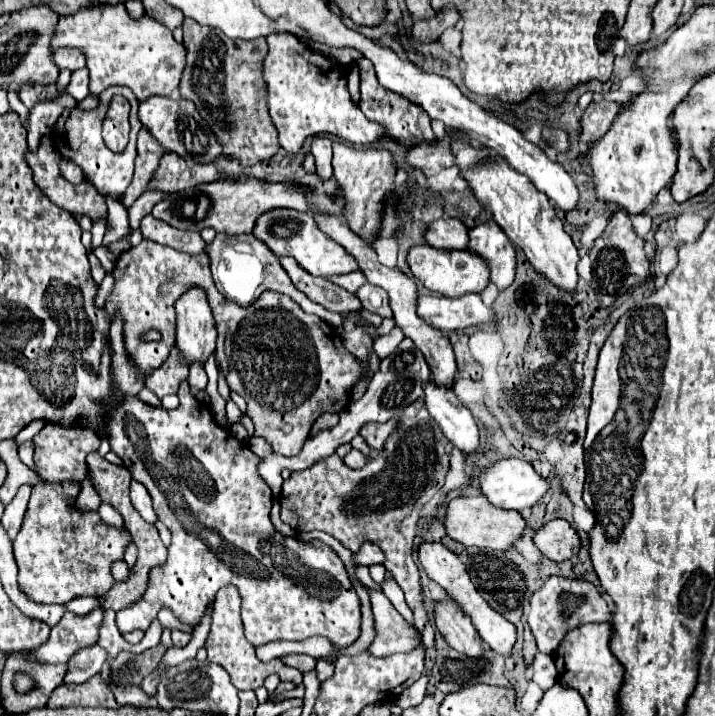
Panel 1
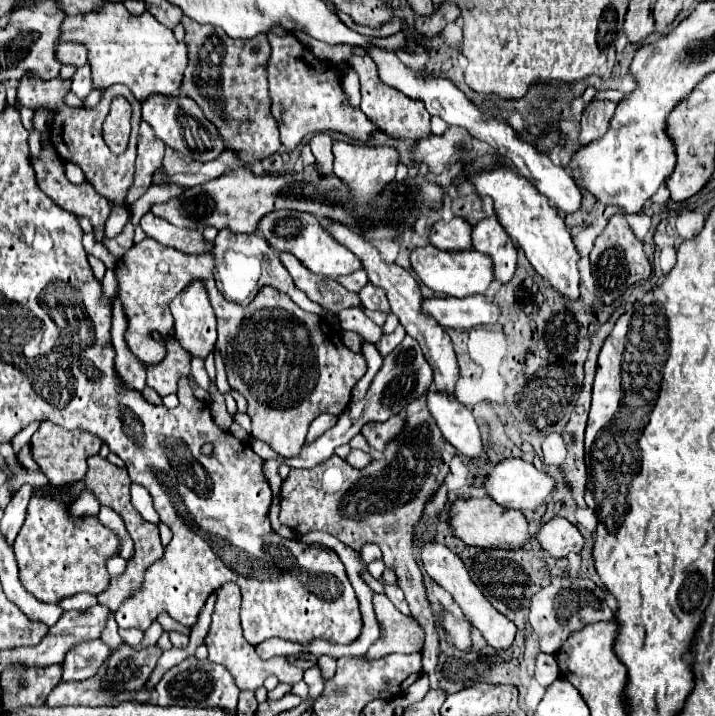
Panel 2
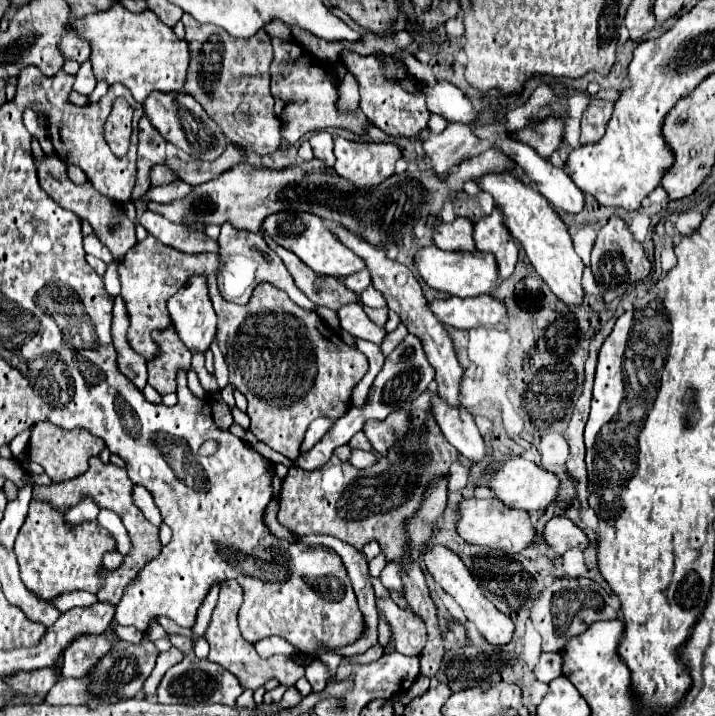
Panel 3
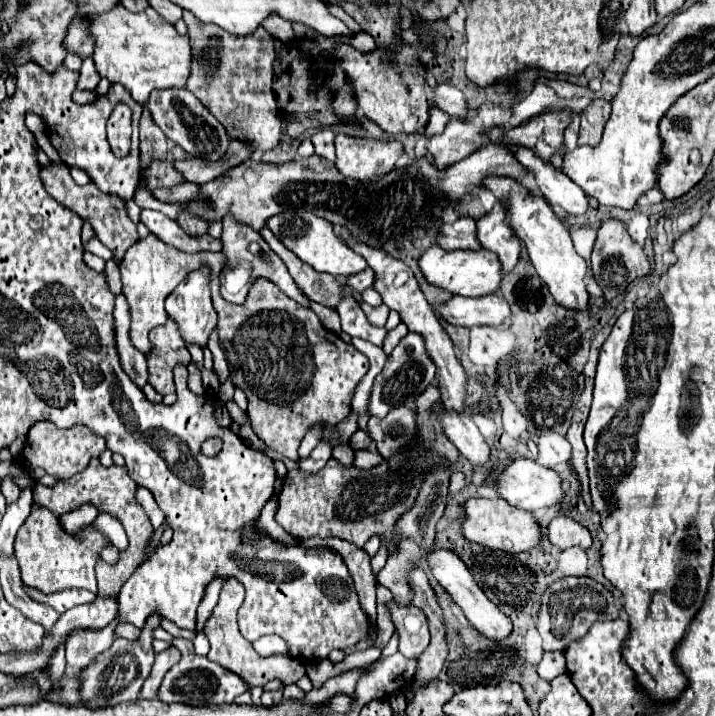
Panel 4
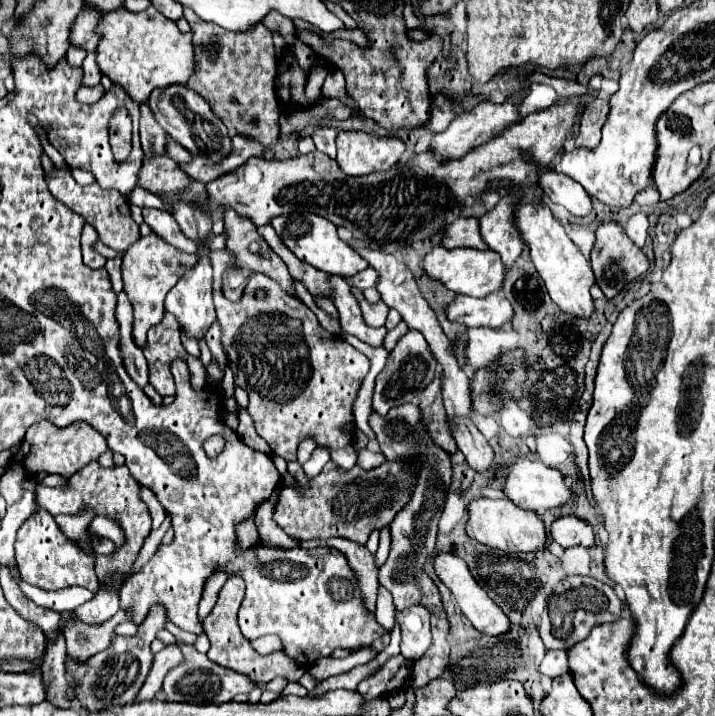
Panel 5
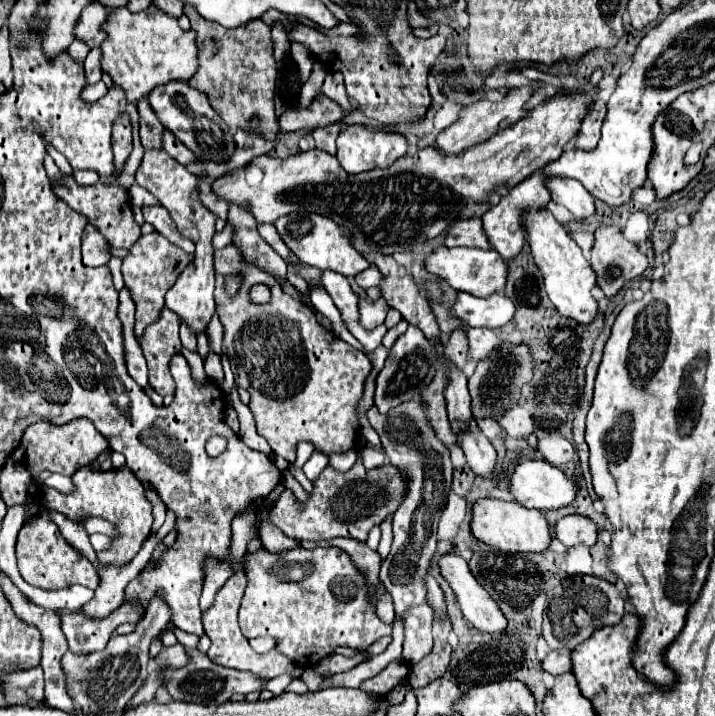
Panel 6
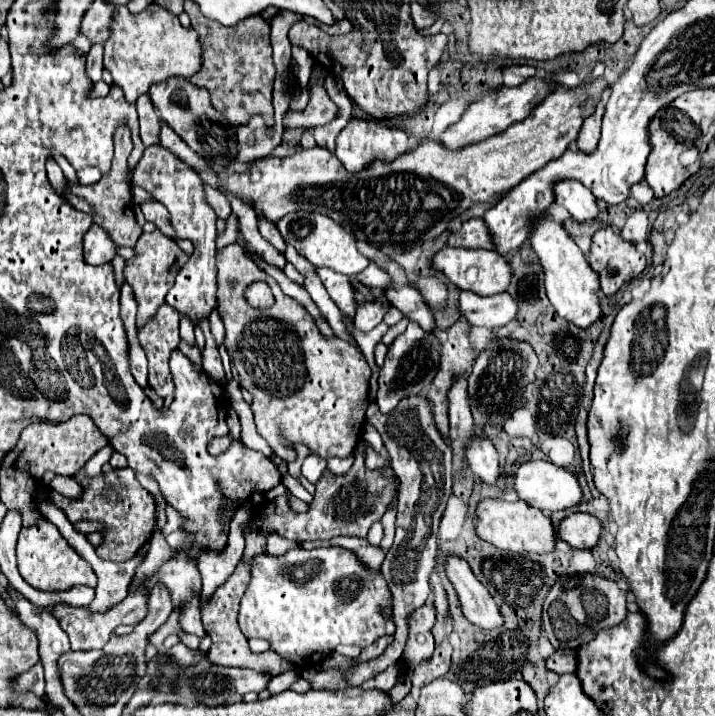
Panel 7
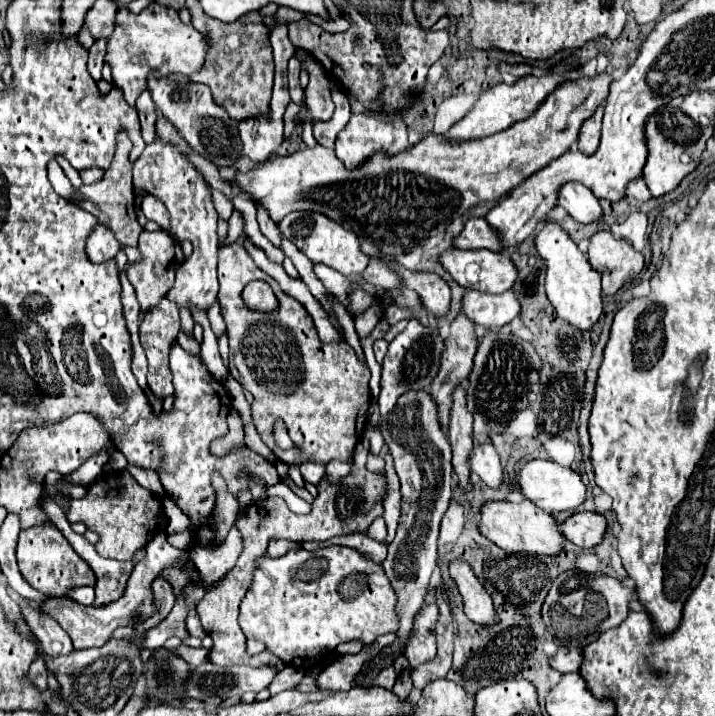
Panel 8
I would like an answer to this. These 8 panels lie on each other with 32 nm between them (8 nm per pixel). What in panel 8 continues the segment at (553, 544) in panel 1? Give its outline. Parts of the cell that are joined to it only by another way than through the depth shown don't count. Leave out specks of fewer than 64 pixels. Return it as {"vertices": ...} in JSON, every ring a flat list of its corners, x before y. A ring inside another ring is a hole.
{"vertices":[[574,512,564,524,562,534,576,546,594,548,604,540,608,520,598,512]]}

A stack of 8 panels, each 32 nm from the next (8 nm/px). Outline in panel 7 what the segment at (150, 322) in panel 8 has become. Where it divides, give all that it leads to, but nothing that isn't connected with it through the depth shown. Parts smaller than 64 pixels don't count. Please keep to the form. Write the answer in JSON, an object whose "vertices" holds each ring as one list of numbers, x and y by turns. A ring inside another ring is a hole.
{"vertices":[[164,302,156,310,156,316,152,316,152,320,148,320,148,324,144,324,138,332,140,344,148,358,148,384,162,398,173,396,175,391,168,358,172,348,178,348,180,342,178,322,180,314,176,308,168,308,168,302]]}

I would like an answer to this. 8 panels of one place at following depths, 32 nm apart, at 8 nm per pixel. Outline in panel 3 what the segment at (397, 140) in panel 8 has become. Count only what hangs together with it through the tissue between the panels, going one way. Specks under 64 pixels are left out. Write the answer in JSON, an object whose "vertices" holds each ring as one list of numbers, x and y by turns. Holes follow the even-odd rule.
{"vertices":[[338,136,334,140,334,156,334,170,366,192,394,174,394,164,402,150,390,142,352,142]]}

